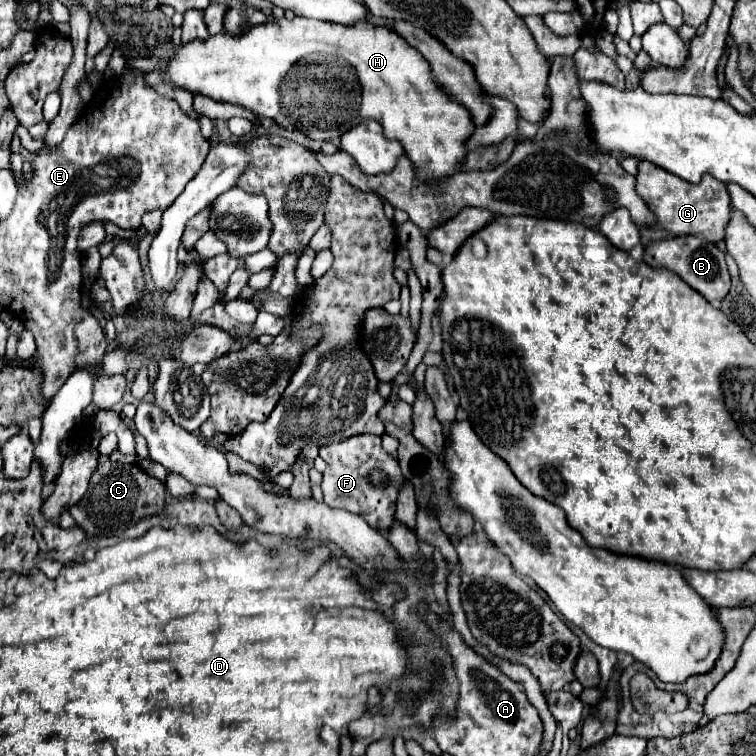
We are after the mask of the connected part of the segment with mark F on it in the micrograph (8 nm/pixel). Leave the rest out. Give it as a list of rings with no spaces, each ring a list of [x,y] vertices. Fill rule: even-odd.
[[[361,434],[361,436],[351,436],[347,440],[341,440],[337,444],[327,444],[321,448],[321,458],[327,462],[327,470],[323,472],[323,500],[331,508],[343,508],[347,512],[357,512],[361,514],[371,528],[379,528],[381,532],[387,532],[393,518],[395,518],[395,500],[397,492],[401,488],[401,470],[399,462],[391,458],[383,448],[381,448],[381,438],[373,434]],[[371,470],[383,470],[389,486],[373,486],[369,480]]]

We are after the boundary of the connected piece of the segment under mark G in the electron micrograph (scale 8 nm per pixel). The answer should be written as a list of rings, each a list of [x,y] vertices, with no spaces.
[[[639,162],[637,194],[657,216],[657,222],[665,230],[673,232],[675,236],[703,234],[703,238],[713,244],[725,238],[725,226],[731,220],[731,196],[727,192],[725,182],[719,182],[717,178],[711,178],[711,176],[703,176],[699,184],[691,184],[691,182],[683,182],[683,178],[651,162]]]

